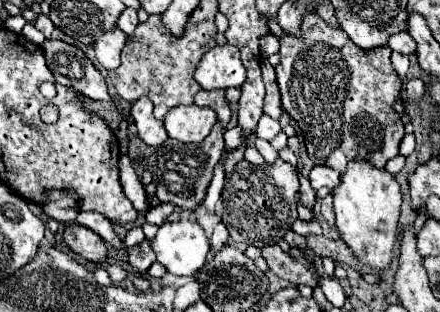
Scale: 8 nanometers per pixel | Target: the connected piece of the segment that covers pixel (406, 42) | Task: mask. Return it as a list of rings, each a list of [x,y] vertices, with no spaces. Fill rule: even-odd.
[[[399,32],[399,34],[393,34],[387,42],[387,46],[395,52],[401,52],[401,54],[413,54],[415,52],[415,42],[409,34],[405,32]]]

